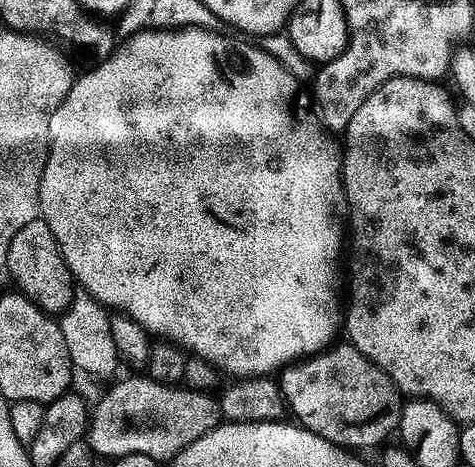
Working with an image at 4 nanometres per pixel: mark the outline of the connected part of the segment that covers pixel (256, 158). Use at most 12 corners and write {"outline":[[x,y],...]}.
{"outline":[[144,29],[50,116],[81,292],[235,378],[340,329],[342,153]]}

